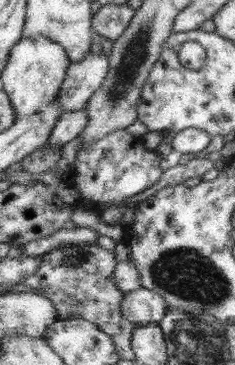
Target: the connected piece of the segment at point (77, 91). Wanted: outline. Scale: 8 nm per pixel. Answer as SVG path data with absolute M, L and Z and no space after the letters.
M90 53L85 59L69 66L60 99L64 113L85 109L89 100L103 86L112 71L112 61L107 55Z

